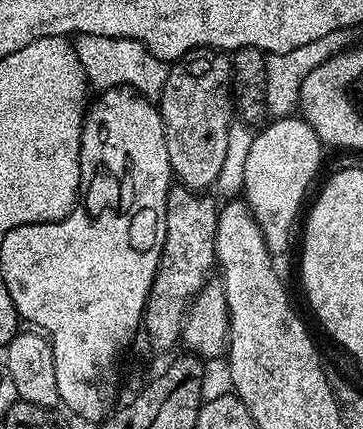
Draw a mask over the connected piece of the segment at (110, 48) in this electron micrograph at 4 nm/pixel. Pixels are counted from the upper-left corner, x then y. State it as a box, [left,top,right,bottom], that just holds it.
[73,34,169,100]

